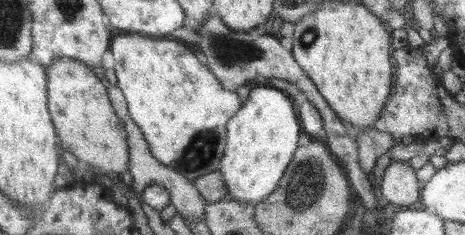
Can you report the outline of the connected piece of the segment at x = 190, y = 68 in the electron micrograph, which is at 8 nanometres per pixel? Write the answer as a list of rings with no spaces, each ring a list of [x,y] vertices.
[[[140,34],[116,36],[111,40],[109,50],[116,61],[114,76],[118,76],[118,88],[126,96],[130,118],[144,133],[150,152],[156,160],[191,181],[212,171],[218,171],[227,141],[228,121],[242,104],[236,92],[222,88],[220,81],[208,67],[200,63],[194,52],[173,38],[154,40]]]

